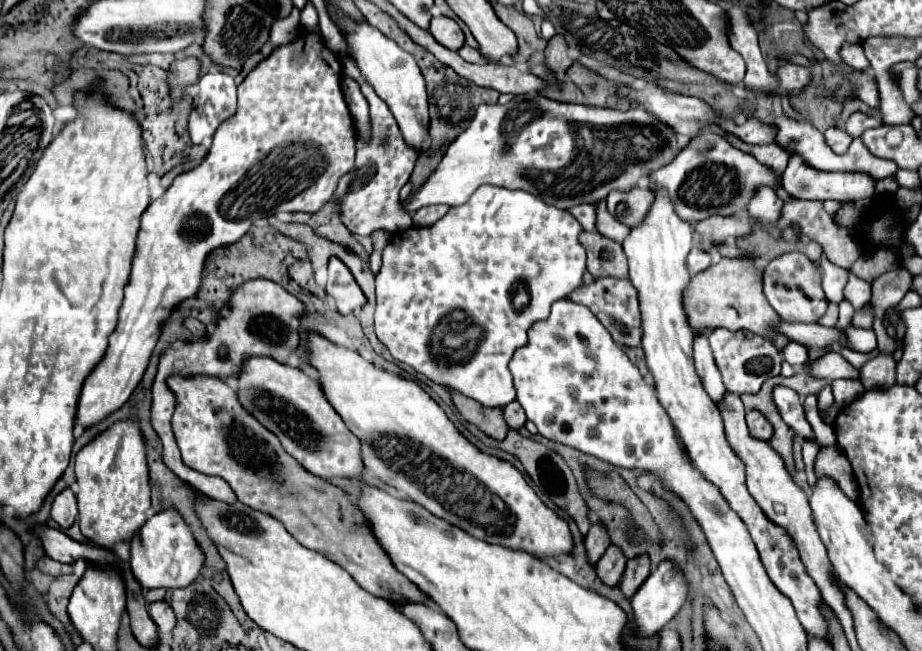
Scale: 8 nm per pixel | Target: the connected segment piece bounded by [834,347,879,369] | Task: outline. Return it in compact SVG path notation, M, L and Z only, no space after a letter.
M840 347L835 348L834 351L840 353L851 365L855 366L857 369L861 369L867 360L875 357L879 353L878 349L873 350L873 352L870 352L869 354L861 354L848 348Z

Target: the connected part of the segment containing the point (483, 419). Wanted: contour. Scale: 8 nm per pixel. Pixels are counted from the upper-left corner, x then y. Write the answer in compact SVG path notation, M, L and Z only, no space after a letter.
M451 392L451 398L453 398L453 402L455 402L455 406L457 406L457 410L465 422L475 424L481 432L485 432L487 436L491 436L495 440L505 440L509 428L503 420L501 408L479 406L475 400L463 398L461 394L455 394L455 392Z

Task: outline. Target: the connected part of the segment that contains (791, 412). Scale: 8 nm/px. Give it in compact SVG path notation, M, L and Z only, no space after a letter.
M777 386L773 390L773 400L783 416L783 420L787 422L787 426L803 440L815 440L815 434L811 430L811 424L805 418L803 406L799 402L799 394L795 390L789 390L785 386Z

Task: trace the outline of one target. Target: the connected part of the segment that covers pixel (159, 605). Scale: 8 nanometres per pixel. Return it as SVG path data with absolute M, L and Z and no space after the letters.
M153 602L149 604L149 616L155 622L155 626L159 628L161 634L169 634L175 628L175 614L173 608L167 602Z

